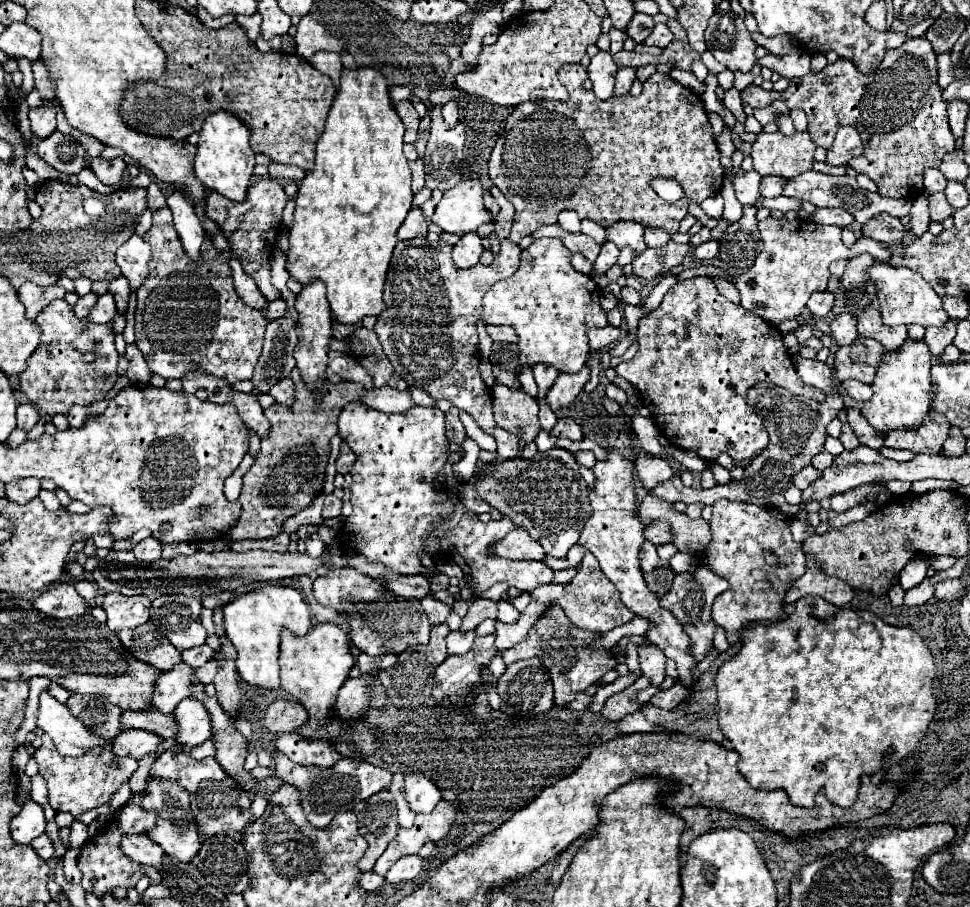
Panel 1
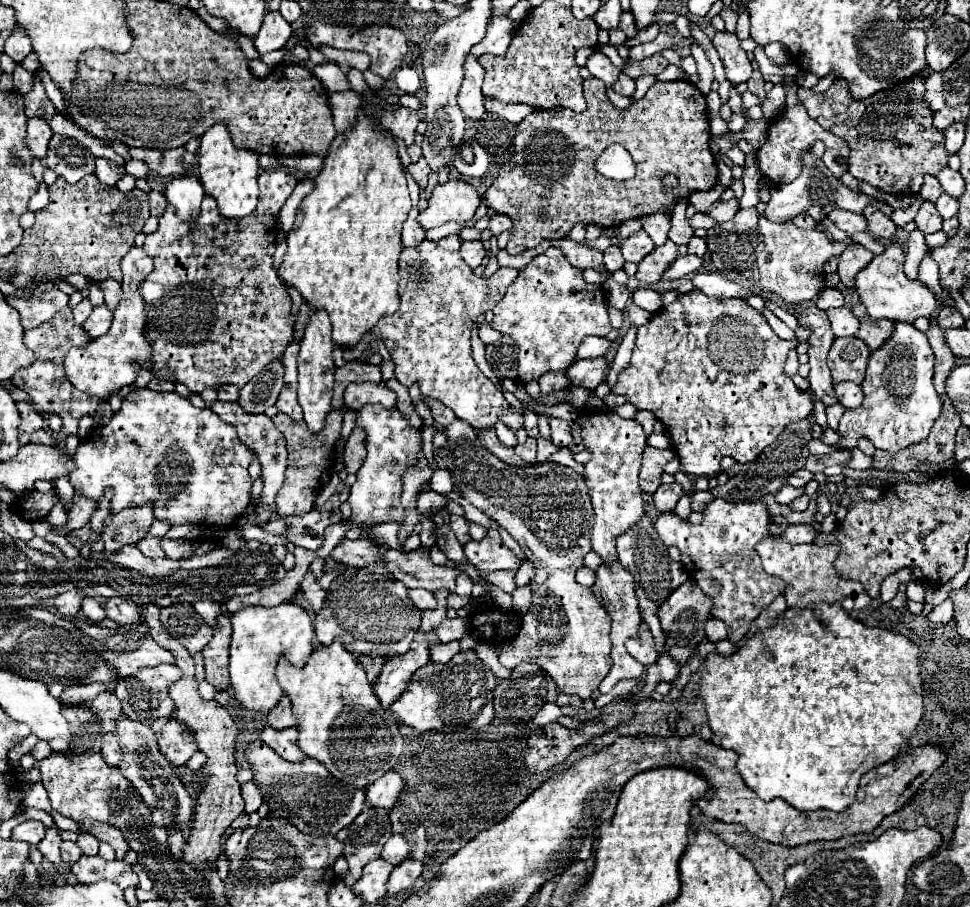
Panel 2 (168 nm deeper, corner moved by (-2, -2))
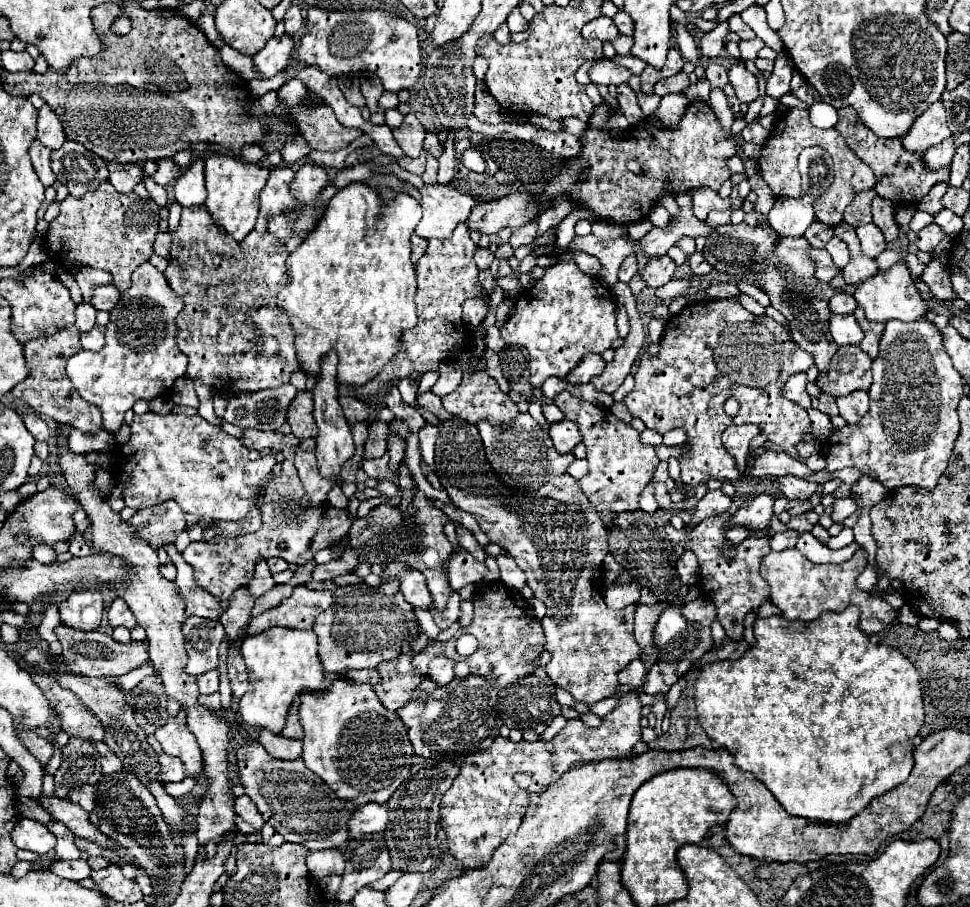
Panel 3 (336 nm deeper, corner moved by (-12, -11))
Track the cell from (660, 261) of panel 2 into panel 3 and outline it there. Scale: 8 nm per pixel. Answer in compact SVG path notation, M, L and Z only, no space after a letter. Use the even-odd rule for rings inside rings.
M661 255L659 259L653 259L647 263L647 267L643 269L643 281L647 283L647 287L657 289L673 279L675 269L677 269L675 261L669 255Z

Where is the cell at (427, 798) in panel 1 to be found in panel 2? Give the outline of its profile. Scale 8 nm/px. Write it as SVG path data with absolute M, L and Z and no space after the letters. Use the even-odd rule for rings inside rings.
M387 772L385 776L381 776L377 782L369 784L365 788L365 800L371 808L385 808L389 810L389 806L393 806L399 798L399 794L403 792L403 780L399 774L395 772Z

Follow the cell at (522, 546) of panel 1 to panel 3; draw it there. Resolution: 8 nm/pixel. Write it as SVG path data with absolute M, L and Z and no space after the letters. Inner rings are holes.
M459 549L457 553L451 555L447 569L449 569L449 583L455 591L459 591L461 587L465 587L469 583L481 581L489 573L487 565L473 559L473 555L465 549Z

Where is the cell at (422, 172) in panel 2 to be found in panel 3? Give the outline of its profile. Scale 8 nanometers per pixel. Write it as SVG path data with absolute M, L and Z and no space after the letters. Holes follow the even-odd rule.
M427 157L427 169L423 173L423 183L425 185L435 185L437 183L437 159L435 157Z

